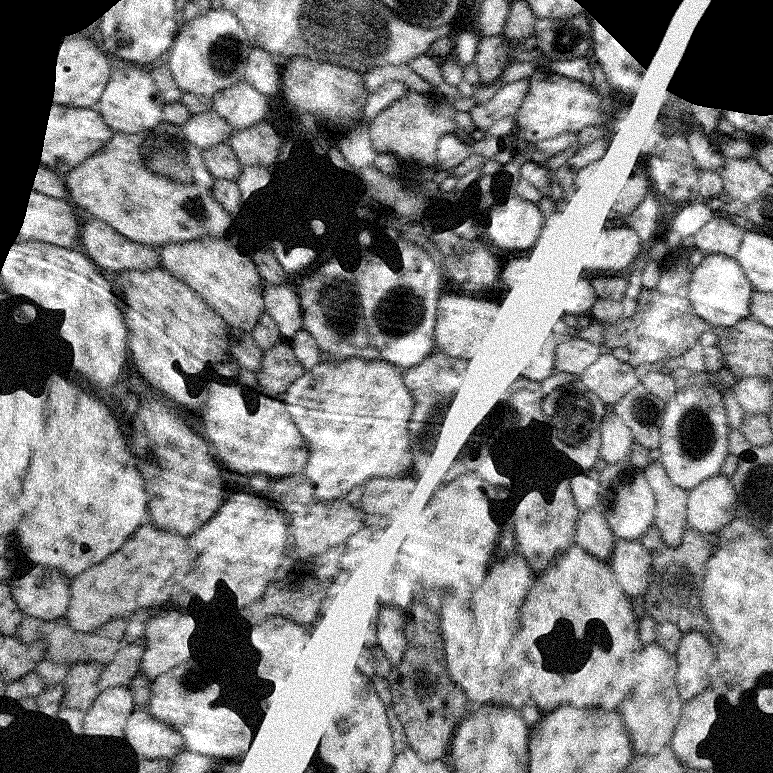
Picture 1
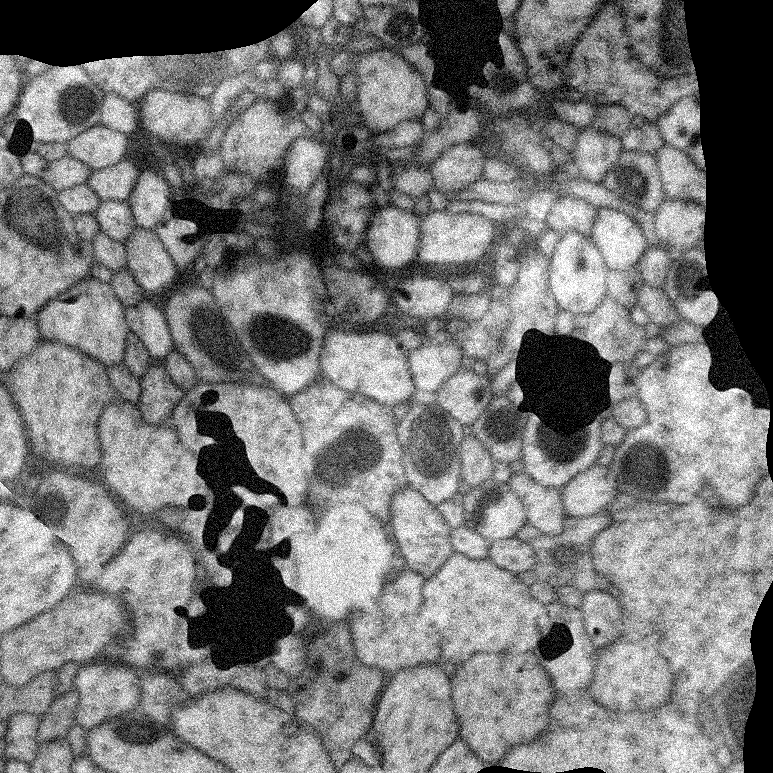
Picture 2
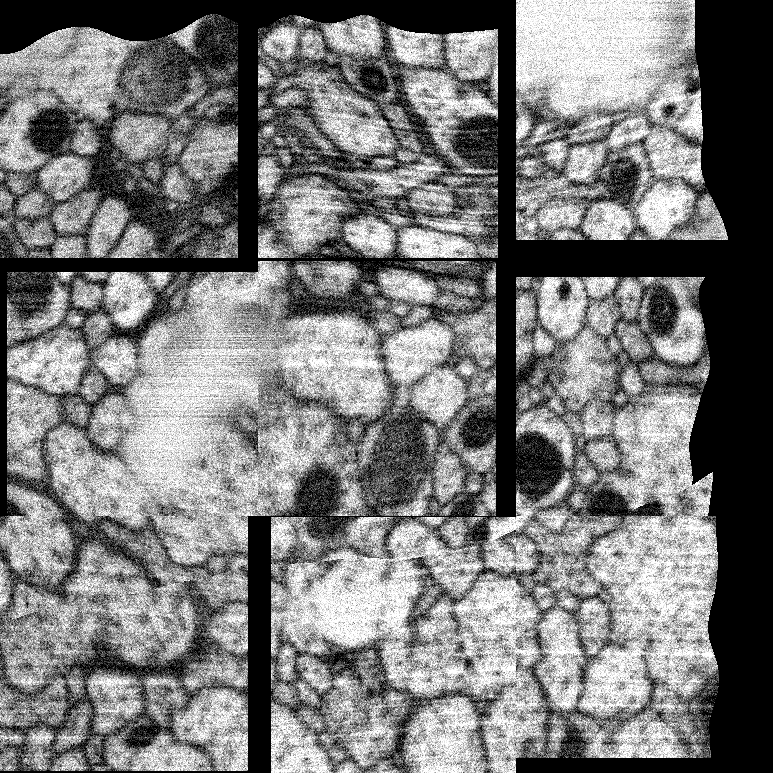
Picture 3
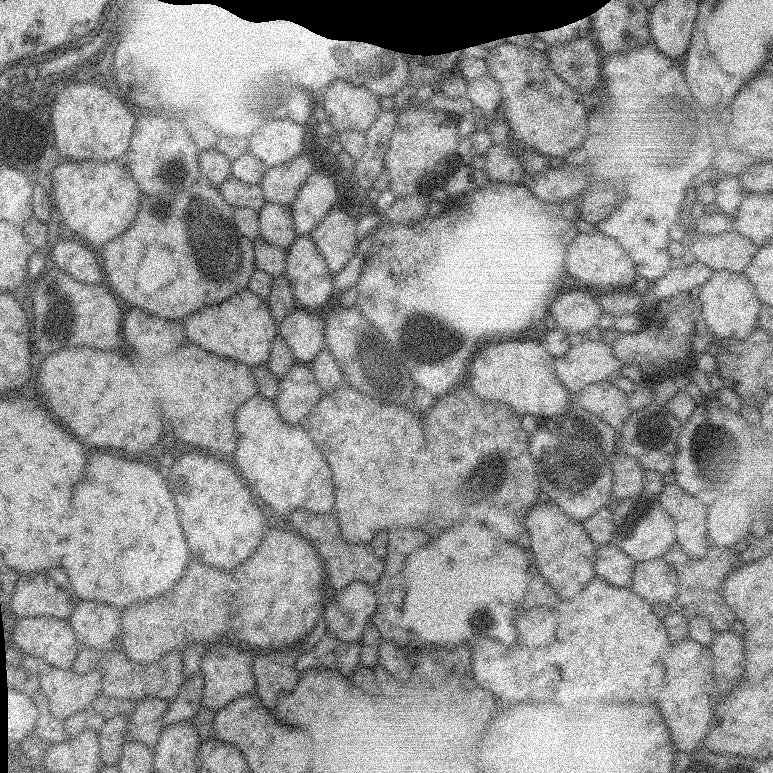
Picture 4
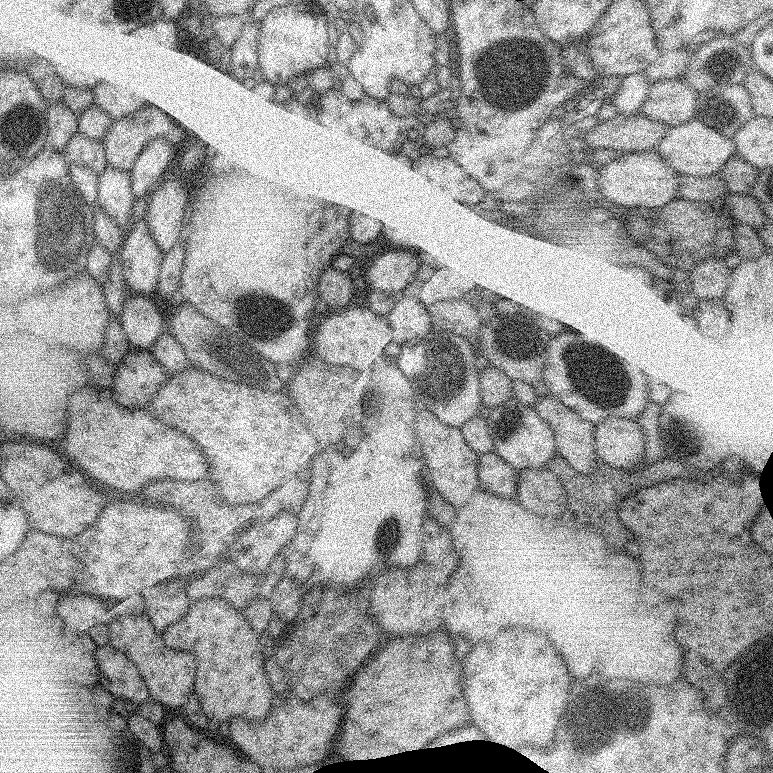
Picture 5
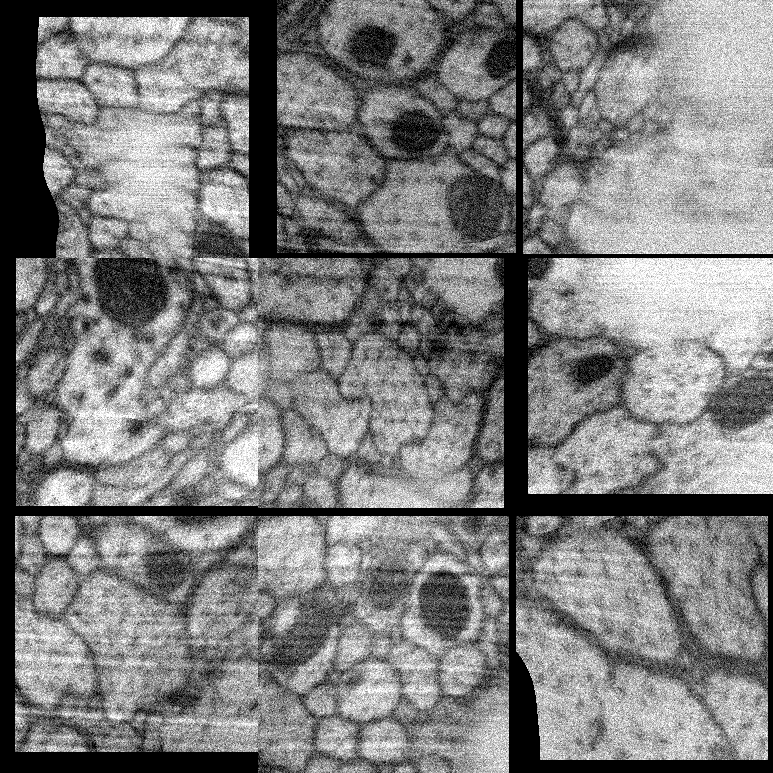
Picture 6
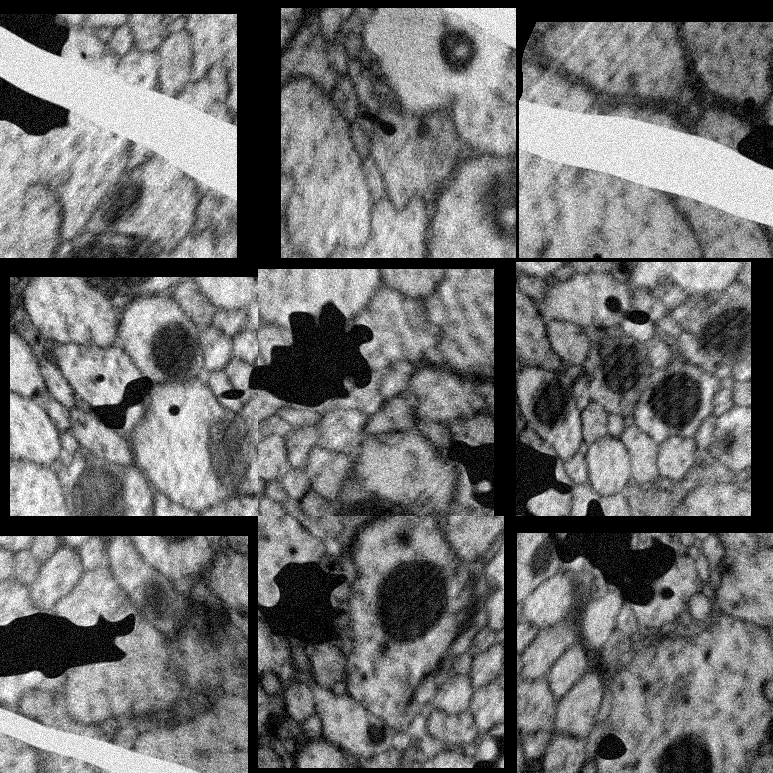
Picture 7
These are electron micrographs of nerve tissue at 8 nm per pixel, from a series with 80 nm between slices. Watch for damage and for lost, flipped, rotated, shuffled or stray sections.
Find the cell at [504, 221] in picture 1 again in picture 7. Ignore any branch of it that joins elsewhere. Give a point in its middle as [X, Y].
[299, 702]

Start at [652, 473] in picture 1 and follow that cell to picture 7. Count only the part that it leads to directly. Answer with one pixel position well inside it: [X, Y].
[644, 455]

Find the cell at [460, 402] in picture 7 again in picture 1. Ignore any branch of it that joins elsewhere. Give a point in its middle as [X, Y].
[175, 637]

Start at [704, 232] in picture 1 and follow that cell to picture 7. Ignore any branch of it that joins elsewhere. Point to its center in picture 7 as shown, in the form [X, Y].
[461, 729]

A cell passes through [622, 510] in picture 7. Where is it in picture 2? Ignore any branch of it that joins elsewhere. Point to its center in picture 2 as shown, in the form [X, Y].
[511, 553]

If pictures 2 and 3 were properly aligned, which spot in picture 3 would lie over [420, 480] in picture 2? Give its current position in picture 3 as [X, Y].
[385, 508]

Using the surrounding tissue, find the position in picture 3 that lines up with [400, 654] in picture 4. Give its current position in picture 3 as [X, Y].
[320, 671]

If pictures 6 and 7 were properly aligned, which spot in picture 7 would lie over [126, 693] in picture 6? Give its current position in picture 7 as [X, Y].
[92, 693]

